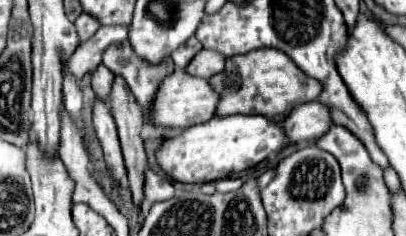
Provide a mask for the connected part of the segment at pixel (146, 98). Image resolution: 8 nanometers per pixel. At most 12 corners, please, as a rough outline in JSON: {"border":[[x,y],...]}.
{"border":[[129,41],[111,45],[103,65],[125,79],[143,115],[173,61],[149,65],[133,53]]}

